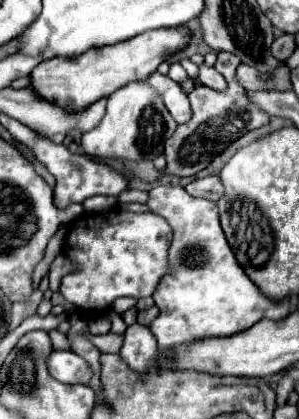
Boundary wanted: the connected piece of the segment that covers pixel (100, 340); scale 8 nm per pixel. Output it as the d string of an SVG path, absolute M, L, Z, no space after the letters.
M108 332L101 336L88 333L87 337L100 352L108 352L108 354L118 354L122 348L122 342L124 342L124 336L114 334L114 332Z

